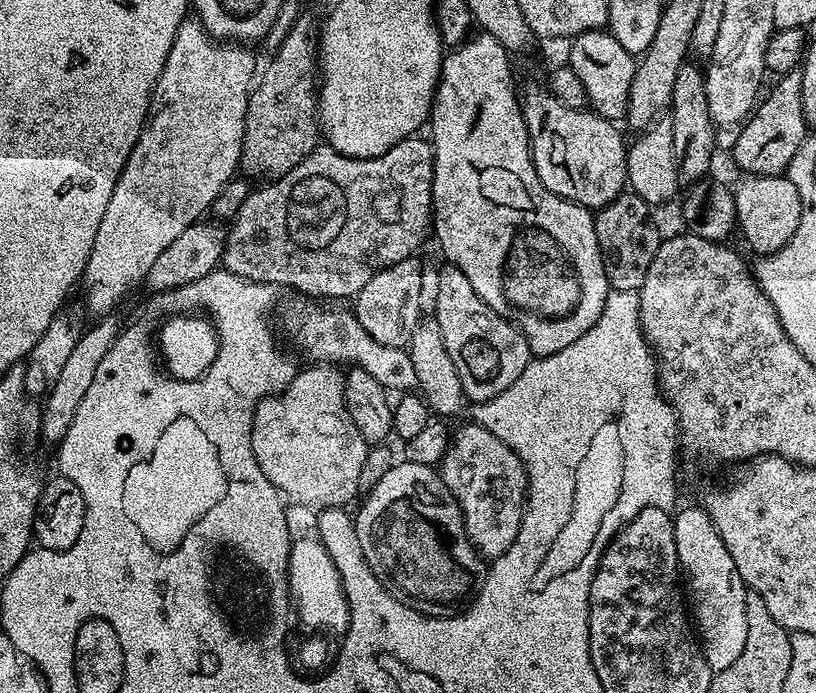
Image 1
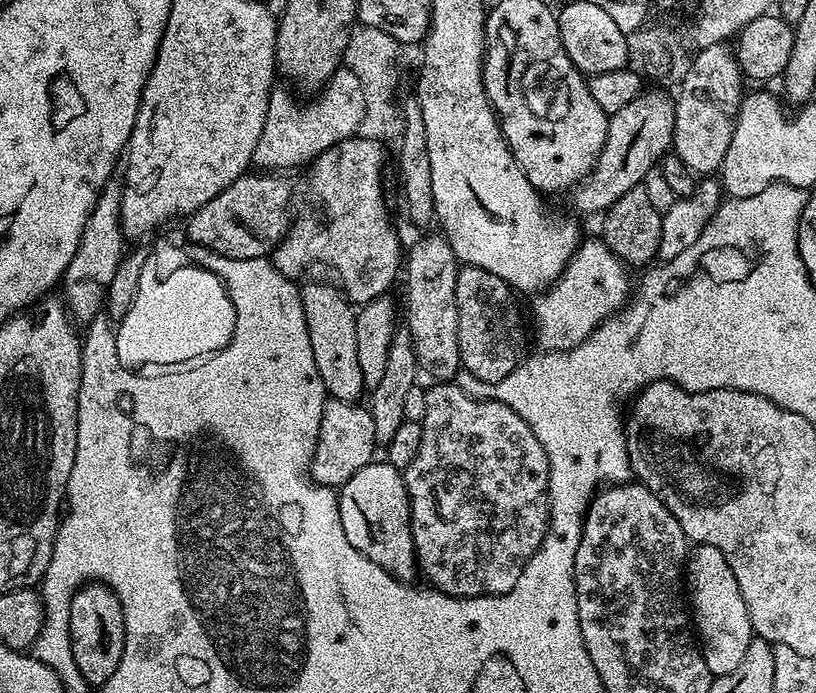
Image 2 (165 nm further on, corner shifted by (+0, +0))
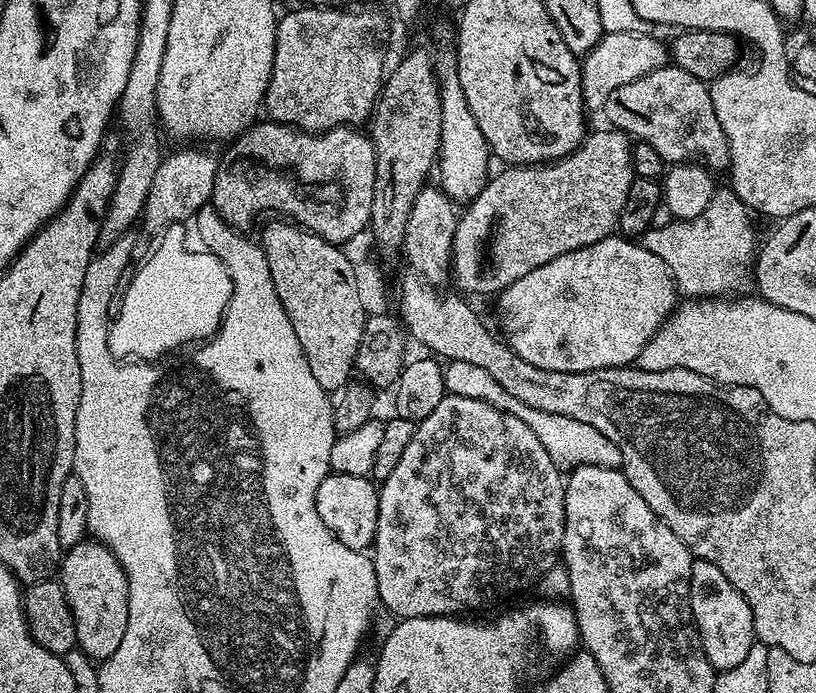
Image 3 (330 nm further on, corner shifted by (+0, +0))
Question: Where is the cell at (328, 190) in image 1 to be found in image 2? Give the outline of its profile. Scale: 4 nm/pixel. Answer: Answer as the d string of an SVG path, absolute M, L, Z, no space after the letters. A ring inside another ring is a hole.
M354 135L330 146L330 150L312 161L307 169L308 181L304 184L304 209L297 220L291 221L270 257L282 275L299 281L311 264L329 264L345 297L356 306L366 305L389 291L387 288L402 272L402 248L400 252L400 240L384 201L384 163L388 160L384 147L381 141Z

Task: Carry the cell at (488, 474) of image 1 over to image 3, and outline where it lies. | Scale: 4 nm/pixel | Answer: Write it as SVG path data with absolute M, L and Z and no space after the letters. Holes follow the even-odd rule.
M445 394L442 402L438 402L438 407L425 420L417 423L414 438L410 438L410 446L406 446L390 478L383 480L378 488L378 530L370 559L376 571L380 604L388 607L400 620L423 616L459 617L461 614L472 614L475 608L484 608L503 596L512 596L530 587L535 580L537 583L551 568L557 567L564 546L565 483L565 473L552 461L550 454L546 454L546 446L538 442L538 434L534 434L534 430L530 430L522 418L514 418L514 414L495 408L485 400Z

